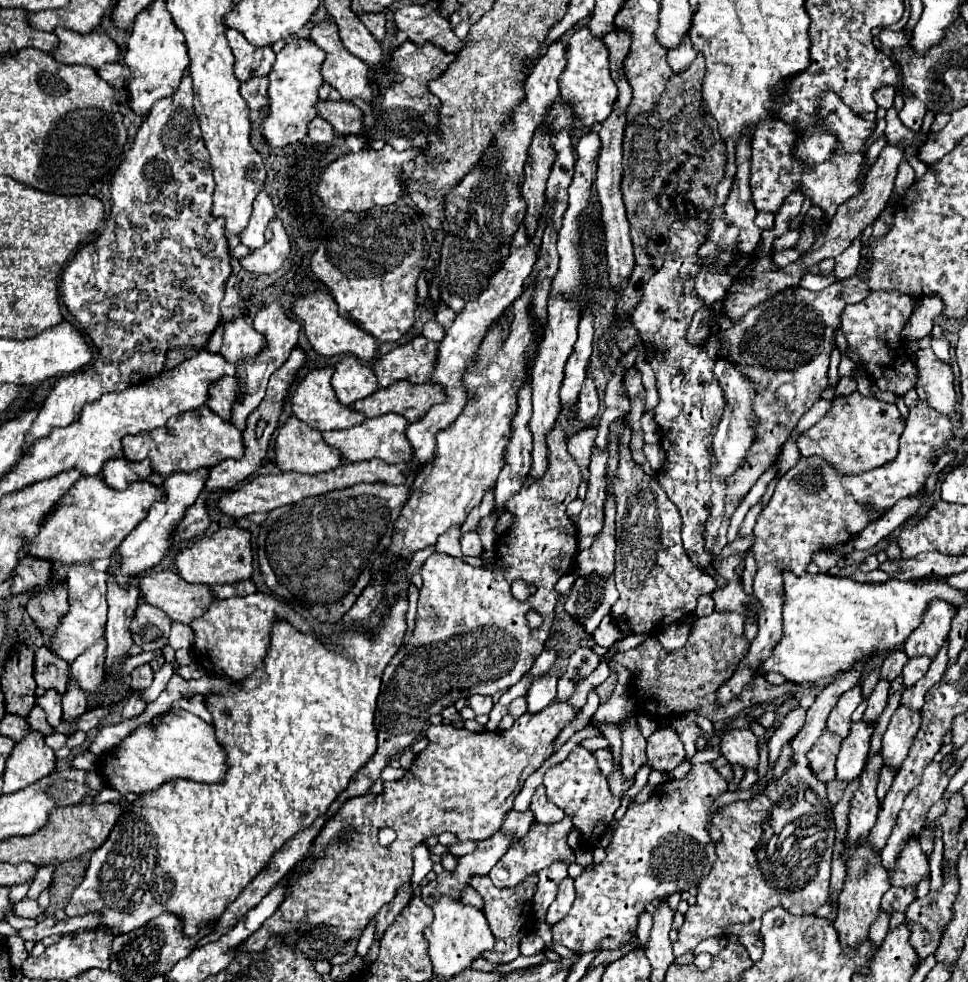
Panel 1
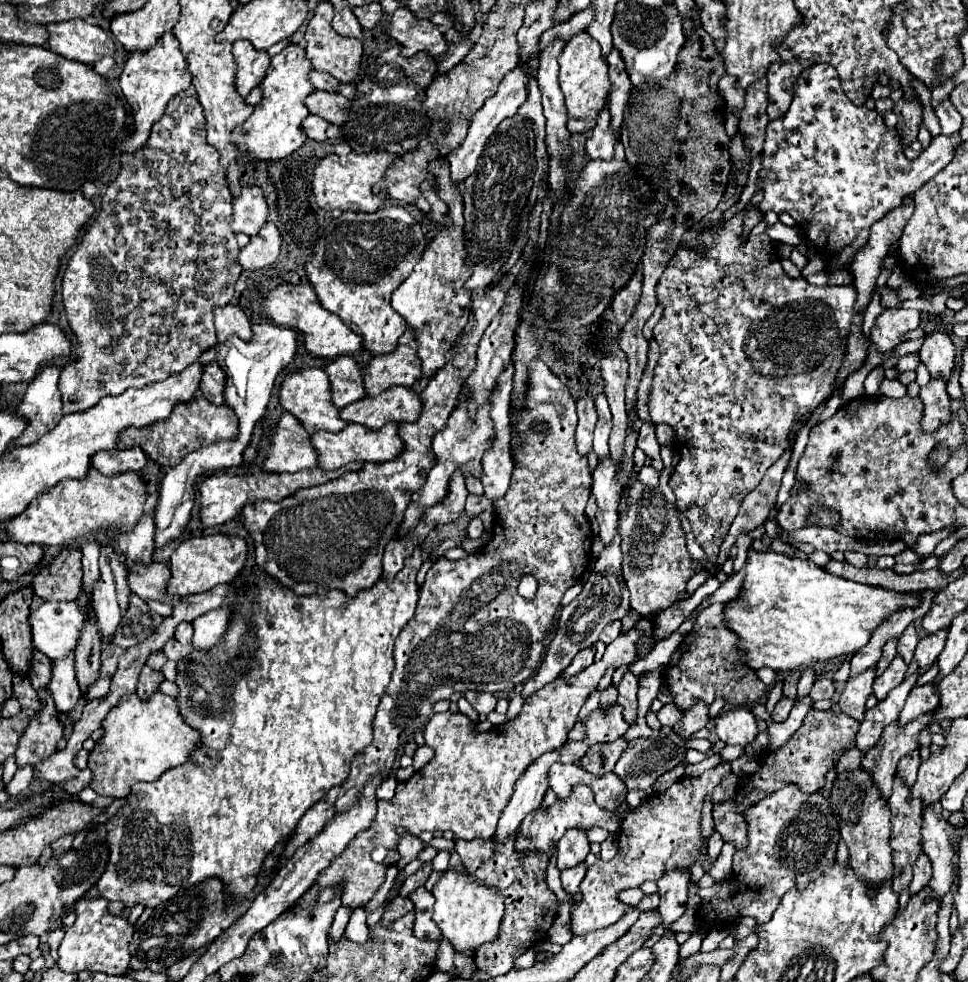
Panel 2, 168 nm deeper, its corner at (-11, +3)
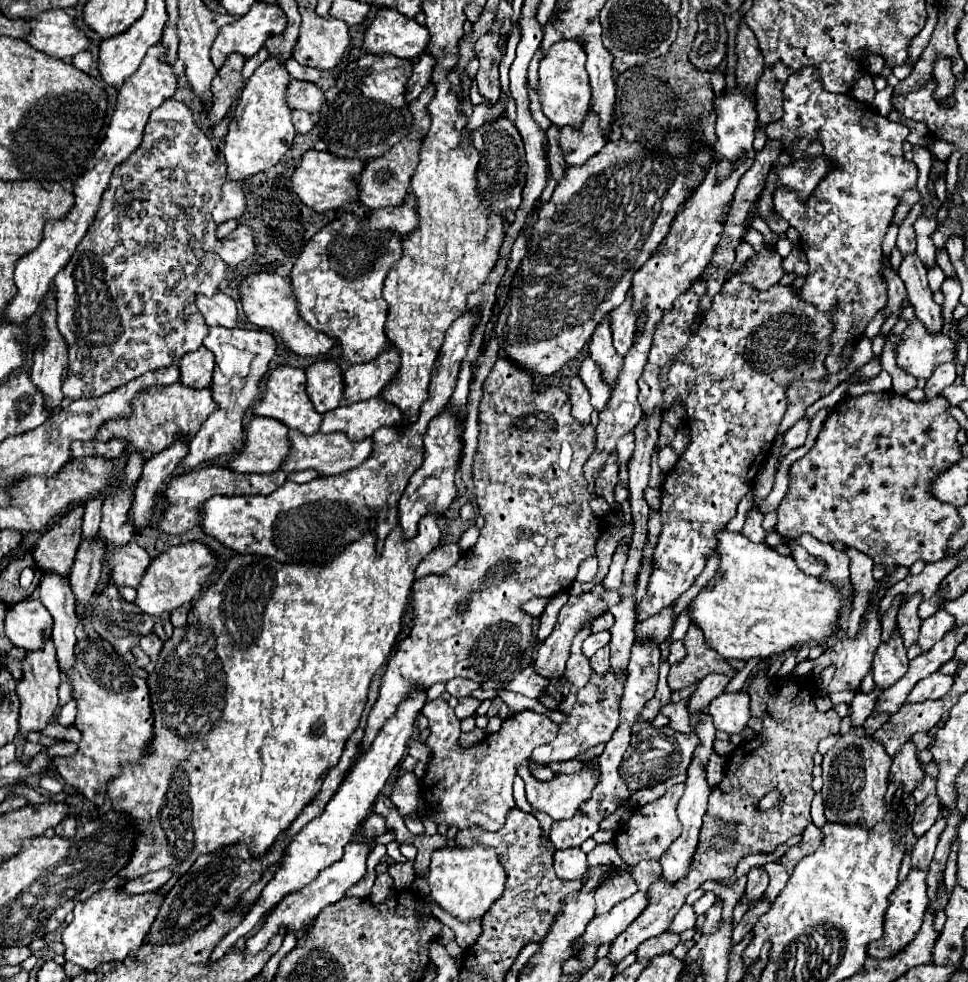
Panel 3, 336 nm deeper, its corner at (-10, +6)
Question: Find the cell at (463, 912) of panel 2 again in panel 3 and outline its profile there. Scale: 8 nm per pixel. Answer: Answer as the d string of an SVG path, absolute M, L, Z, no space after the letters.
M484 844L474 846L446 846L438 852L432 852L430 868L428 868L428 884L430 896L436 904L440 904L446 912L456 916L462 922L470 922L472 918L482 918L484 912L498 900L504 892L506 872L498 862L496 850Z

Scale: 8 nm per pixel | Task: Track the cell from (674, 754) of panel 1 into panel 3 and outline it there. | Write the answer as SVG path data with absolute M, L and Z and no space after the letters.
M708 674L704 680L700 680L698 690L690 696L690 704L688 704L688 712L690 714L700 714L700 710L704 706L708 706L712 702L712 698L716 698L718 694L724 692L724 688L728 686L732 678L724 676L724 674Z

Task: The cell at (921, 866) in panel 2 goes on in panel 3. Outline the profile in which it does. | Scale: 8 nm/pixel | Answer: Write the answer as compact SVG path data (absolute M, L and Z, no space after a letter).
M938 818L934 822L934 826L916 842L916 846L912 850L912 868L928 870L932 856L934 856L934 850L936 850L936 844L938 844L944 828L946 828L946 818Z

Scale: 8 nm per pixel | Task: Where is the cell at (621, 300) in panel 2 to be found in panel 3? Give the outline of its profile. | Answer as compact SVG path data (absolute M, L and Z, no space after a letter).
M628 294L628 298L624 300L624 304L620 304L612 314L612 346L614 350L624 356L632 342L634 342L634 330L636 330L636 316L632 312L632 296Z

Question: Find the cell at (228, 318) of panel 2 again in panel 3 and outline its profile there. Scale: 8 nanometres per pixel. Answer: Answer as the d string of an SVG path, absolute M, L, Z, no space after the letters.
M216 292L216 296L206 298L204 294L200 294L200 296L196 296L196 306L208 326L236 328L238 310L236 310L236 302L230 296Z

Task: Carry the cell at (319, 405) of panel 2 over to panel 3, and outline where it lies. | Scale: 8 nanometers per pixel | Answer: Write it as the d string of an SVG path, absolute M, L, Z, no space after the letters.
M278 366L268 374L266 380L266 390L262 400L254 406L254 416L264 416L264 418L274 418L288 428L294 428L302 434L316 434L322 422L322 416L314 410L308 394L306 394L306 376L304 370L292 368L292 366Z

